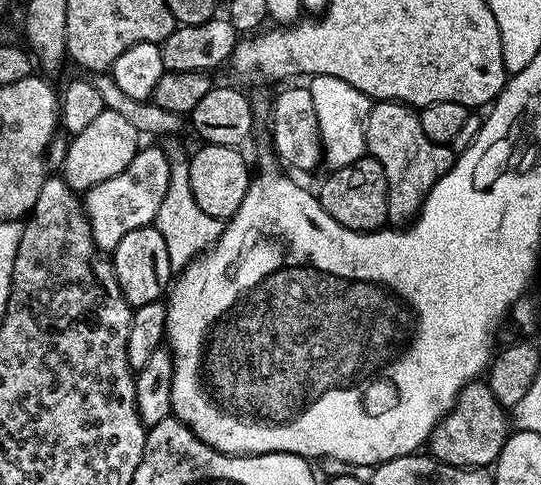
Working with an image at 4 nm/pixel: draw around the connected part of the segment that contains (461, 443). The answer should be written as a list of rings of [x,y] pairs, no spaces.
[[[488,382],[480,383],[476,384],[476,387],[478,386],[477,399],[472,395],[472,390],[462,391],[457,402],[453,404],[453,410],[433,430],[427,447],[433,458],[438,459],[441,463],[466,469],[488,468],[490,465],[496,464],[503,445],[509,440],[511,419],[506,408],[499,402],[494,388],[492,391],[488,387],[488,385],[490,386]]]

